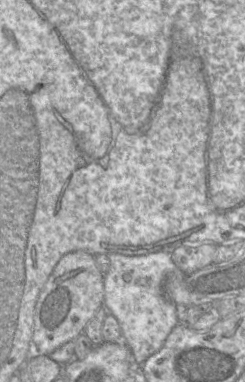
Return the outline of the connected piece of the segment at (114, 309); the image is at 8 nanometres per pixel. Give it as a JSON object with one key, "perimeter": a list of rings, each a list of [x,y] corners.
{"perimeter":[[[157,251],[136,256],[106,255],[108,256],[110,267],[104,276],[104,308],[118,320],[125,342],[131,350],[132,361],[141,365],[163,347],[168,335],[180,324],[178,319],[179,307],[165,295],[163,283],[168,275],[182,273],[182,271],[175,265],[170,251]]]}

